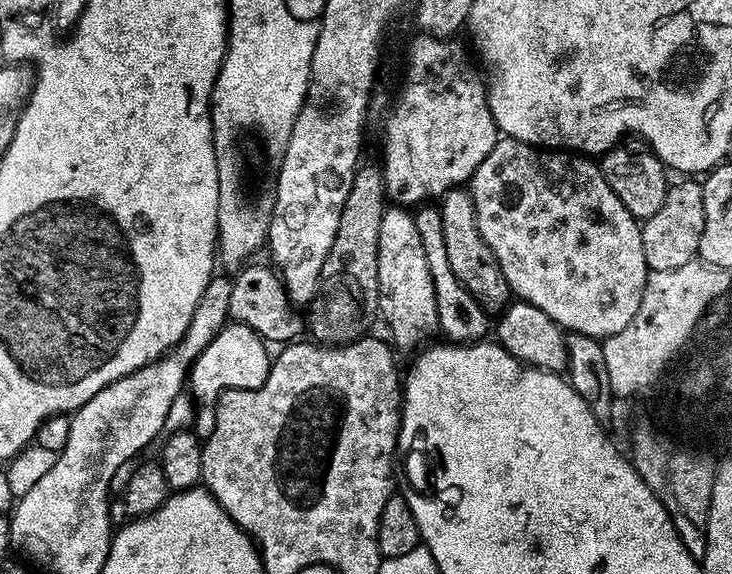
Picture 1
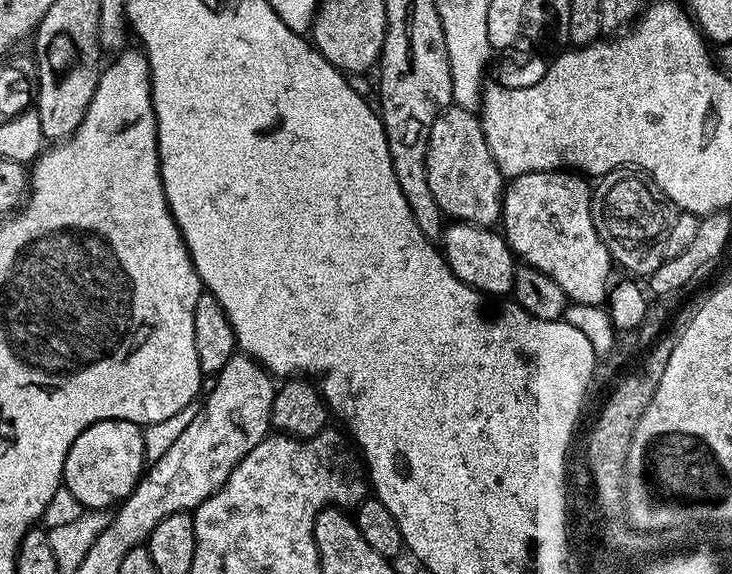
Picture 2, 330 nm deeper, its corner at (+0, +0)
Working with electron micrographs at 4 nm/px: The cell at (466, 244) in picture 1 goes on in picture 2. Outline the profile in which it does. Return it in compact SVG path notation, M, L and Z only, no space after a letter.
M453 106L437 118L430 130L426 166L430 194L434 194L434 202L438 202L449 221L479 228L492 228L501 223L506 180L490 154L490 146L486 146L484 127L476 112Z

